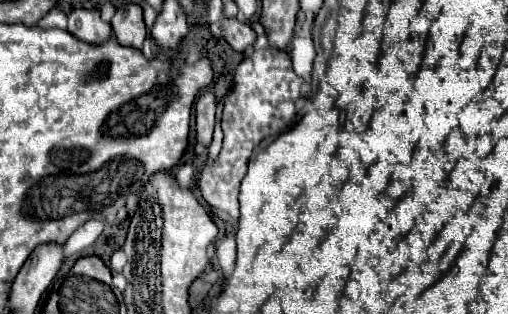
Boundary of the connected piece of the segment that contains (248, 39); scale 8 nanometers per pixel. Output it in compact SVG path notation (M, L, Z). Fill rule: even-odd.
M223 17L221 19L221 29L223 29L223 37L227 39L227 43L235 49L235 51L247 51L251 45L253 45L253 41L255 41L255 31L251 29L251 25L247 25L247 23L241 23L241 21L237 21L235 17L231 17L231 19L227 19L227 17Z

